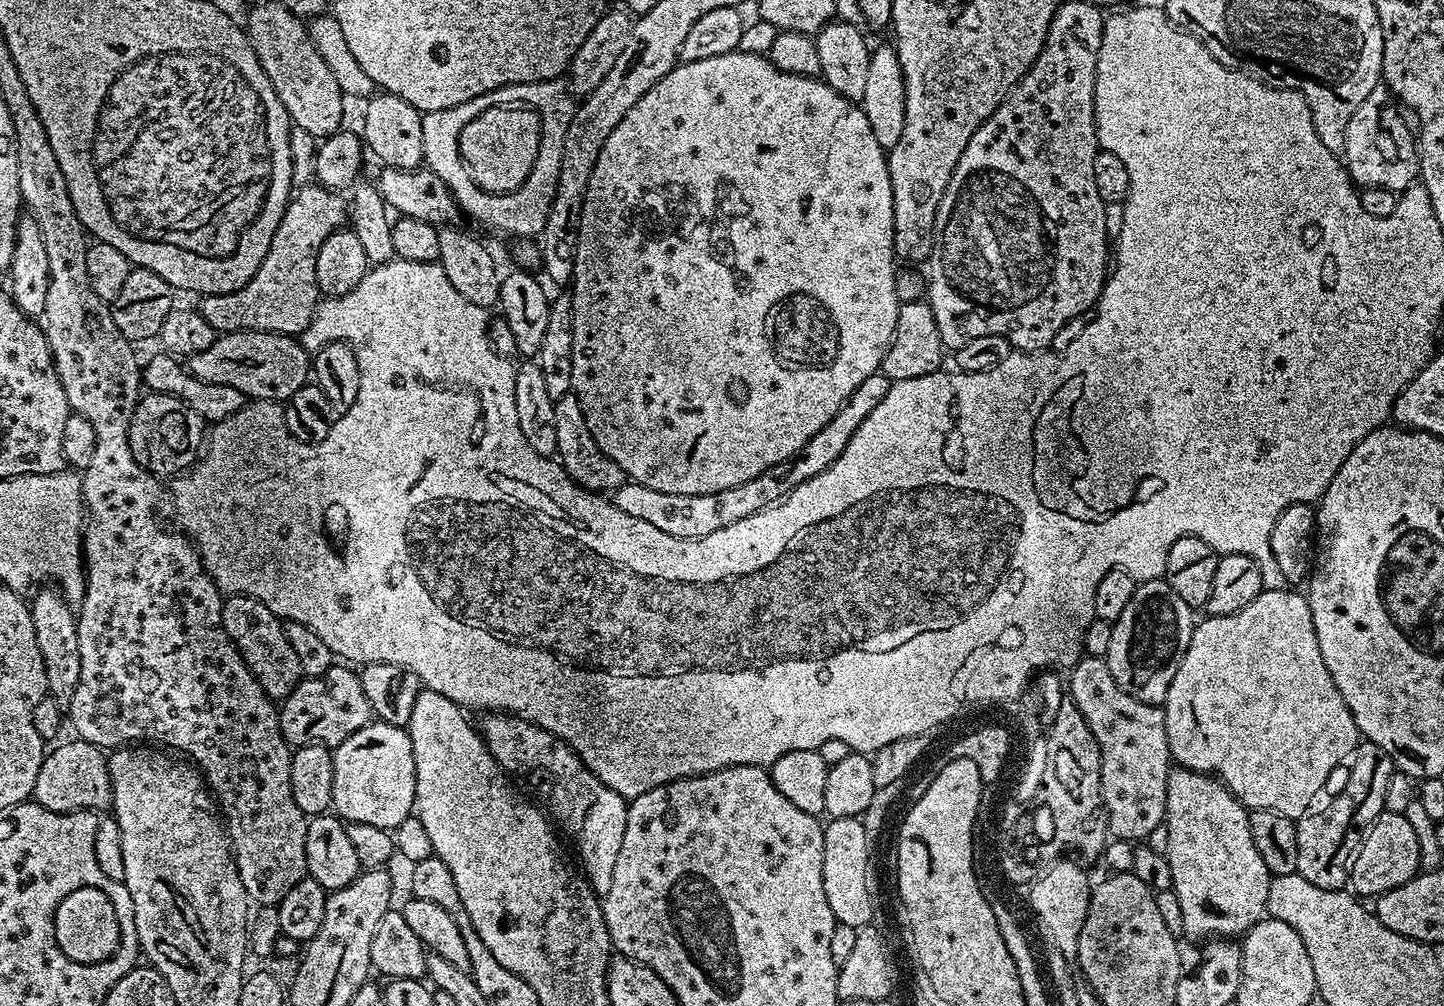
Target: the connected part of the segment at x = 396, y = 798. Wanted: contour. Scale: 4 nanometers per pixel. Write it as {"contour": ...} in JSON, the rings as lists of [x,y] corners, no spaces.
{"contour":[[[365,722],[333,747],[337,748],[332,760],[330,756],[331,811],[348,824],[369,824],[388,830],[404,816],[400,809],[400,748],[396,745],[397,729],[388,722],[376,723],[380,724]]]}

